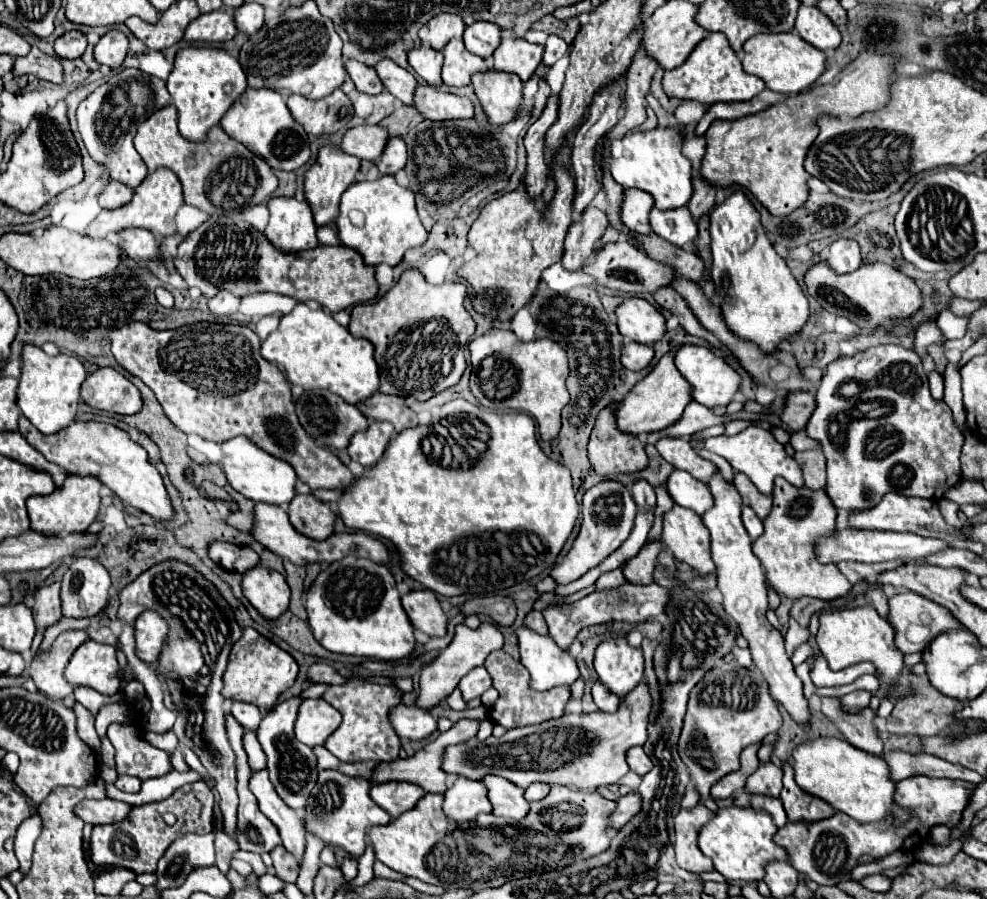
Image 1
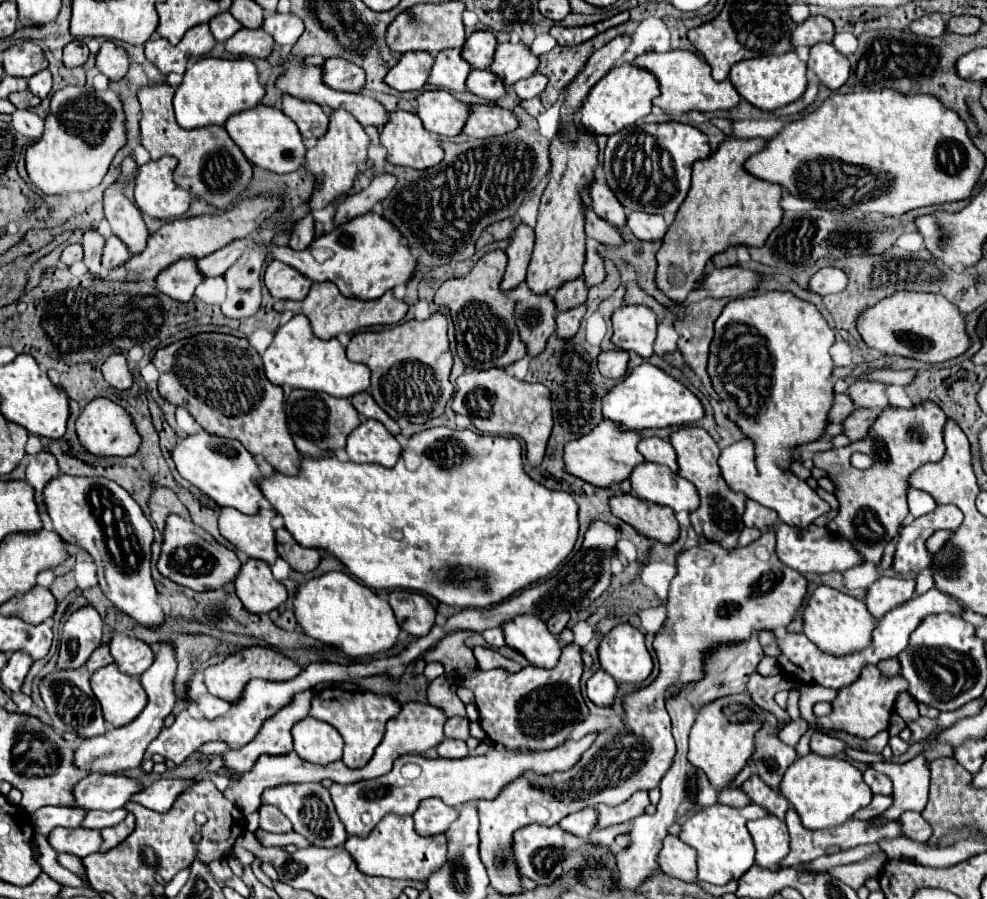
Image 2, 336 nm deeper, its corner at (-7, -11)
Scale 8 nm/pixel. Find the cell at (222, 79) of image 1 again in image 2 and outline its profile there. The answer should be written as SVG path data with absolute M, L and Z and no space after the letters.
M201 58L193 62L183 74L183 82L175 92L173 106L177 124L185 130L225 124L231 114L253 108L261 102L265 90L257 80L257 68L249 58L239 60L221 60L221 58Z

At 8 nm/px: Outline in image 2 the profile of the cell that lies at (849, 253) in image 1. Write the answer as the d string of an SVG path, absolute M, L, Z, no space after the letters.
M825 266L821 268L809 282L809 290L817 292L819 296L827 296L827 294L835 294L835 292L843 292L849 284L849 276L845 276L845 272L841 268L835 266Z

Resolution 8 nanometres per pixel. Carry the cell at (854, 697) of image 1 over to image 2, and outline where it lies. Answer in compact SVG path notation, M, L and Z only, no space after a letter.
M811 738L811 750L821 756L833 756L837 752L843 752L847 744L837 738Z

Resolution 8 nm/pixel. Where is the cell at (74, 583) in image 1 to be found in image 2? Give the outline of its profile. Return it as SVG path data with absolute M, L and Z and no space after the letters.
M91 604L73 612L61 634L59 648L59 668L79 668L87 662L91 652L101 644L103 620Z

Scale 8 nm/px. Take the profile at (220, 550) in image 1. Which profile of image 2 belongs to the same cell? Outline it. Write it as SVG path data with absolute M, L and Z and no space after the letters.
M169 516L163 532L163 550L157 566L159 566L159 572L169 580L201 592L201 590L223 588L227 582L233 582L241 568L241 560L233 550L221 546L201 526L189 520L183 520L179 516Z

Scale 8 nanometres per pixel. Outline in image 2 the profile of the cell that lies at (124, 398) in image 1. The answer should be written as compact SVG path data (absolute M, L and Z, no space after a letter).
M95 398L83 408L81 416L77 418L77 436L87 452L97 456L131 456L141 446L141 434L137 432L131 414L109 398Z

